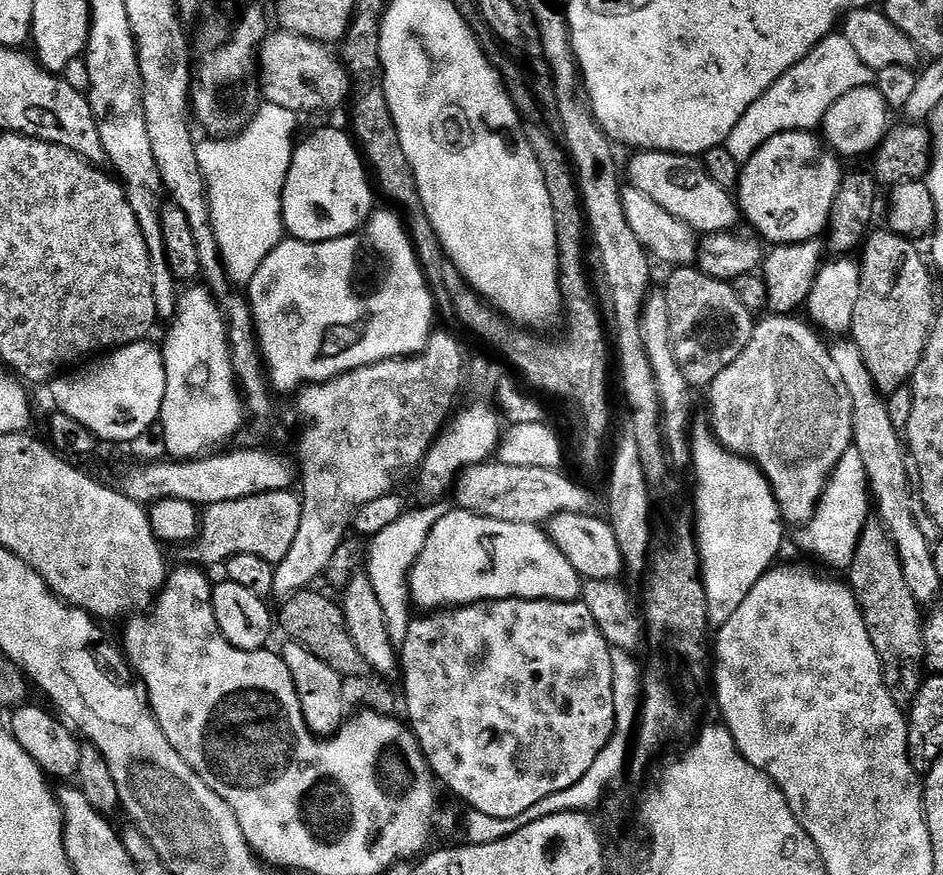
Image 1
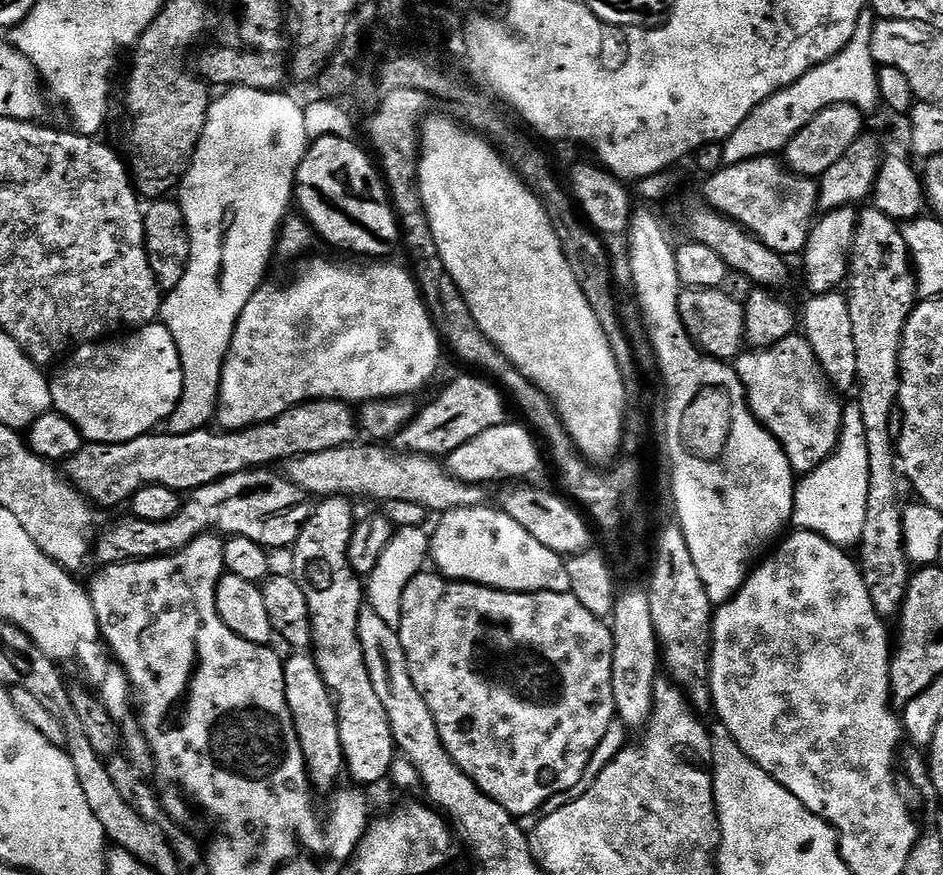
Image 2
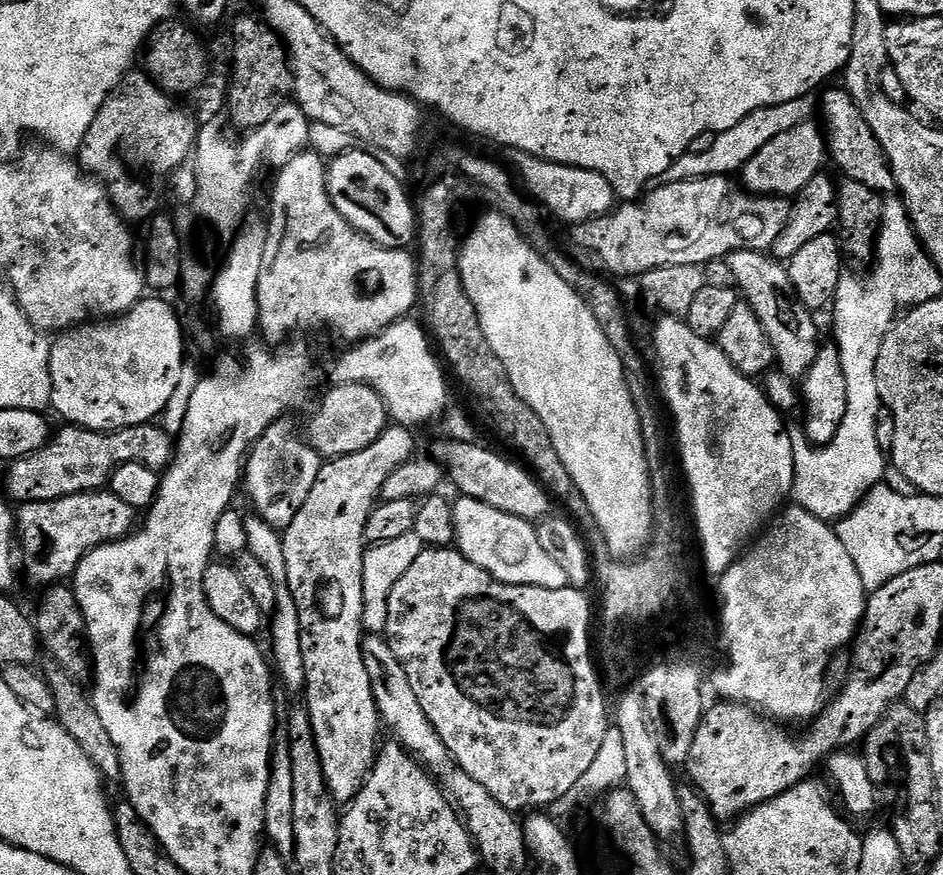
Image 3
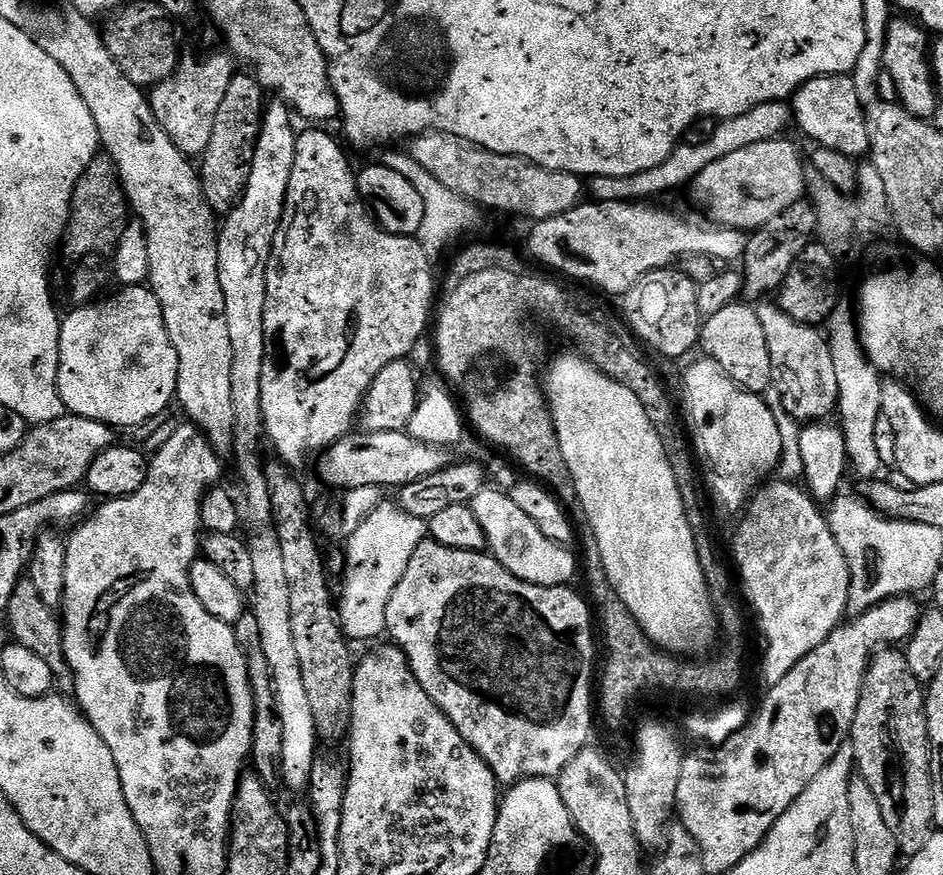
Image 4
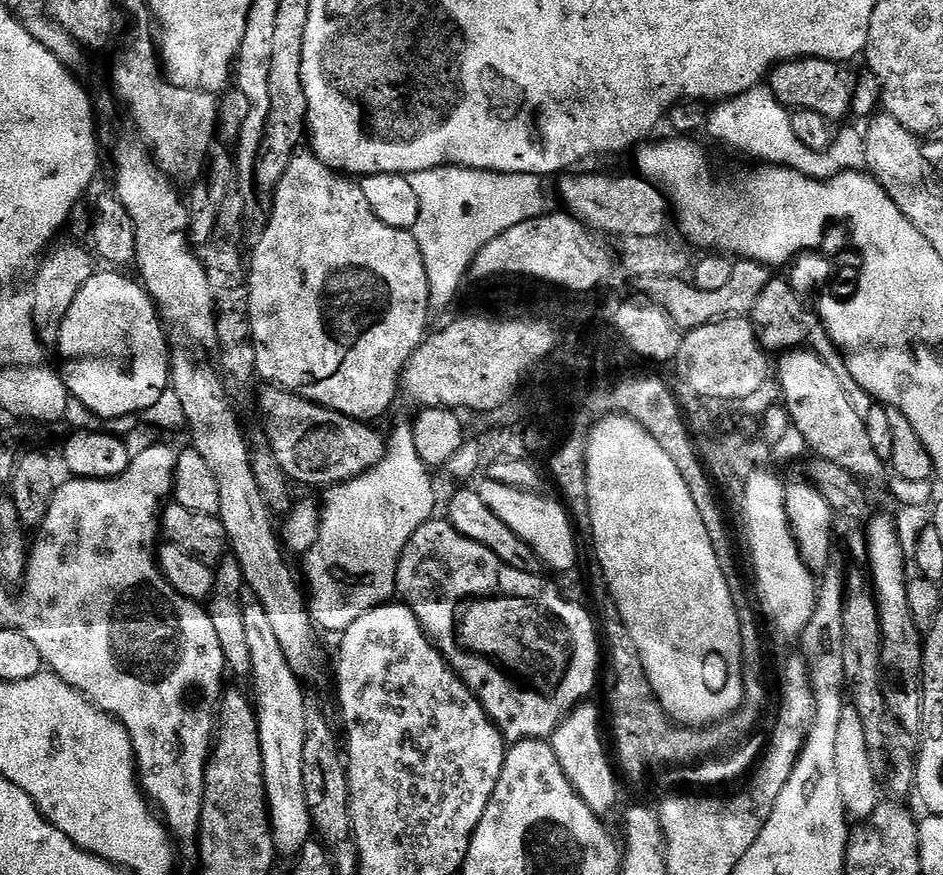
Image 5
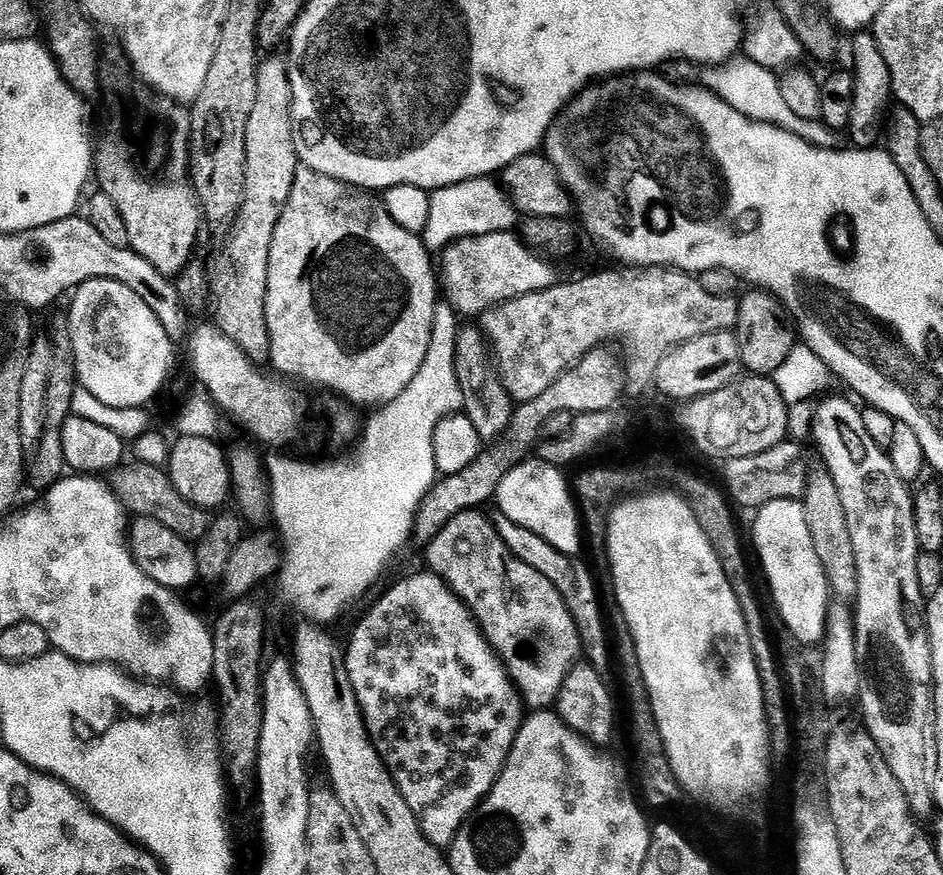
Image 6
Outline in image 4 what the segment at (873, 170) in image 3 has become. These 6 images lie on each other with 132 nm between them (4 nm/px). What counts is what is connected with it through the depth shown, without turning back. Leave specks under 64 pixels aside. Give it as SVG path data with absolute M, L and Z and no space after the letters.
M851 75L819 76L806 82L792 93L790 107L795 127L800 127L813 140L813 145L838 150L838 154L853 158L869 155L872 143L864 125L864 107Z

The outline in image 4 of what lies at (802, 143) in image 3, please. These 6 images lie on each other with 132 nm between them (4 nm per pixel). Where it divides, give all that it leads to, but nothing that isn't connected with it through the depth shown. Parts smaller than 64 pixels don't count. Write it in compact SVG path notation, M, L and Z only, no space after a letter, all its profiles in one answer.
M777 138L766 142L754 142L754 146L746 146L746 150L734 150L734 154L726 154L726 158L718 158L718 162L710 162L690 184L690 190L696 200L705 208L707 215L724 228L735 228L737 232L751 234L756 229L766 226L770 218L778 218L782 210L794 206L794 202L806 196L806 164L800 161L800 154L788 138Z

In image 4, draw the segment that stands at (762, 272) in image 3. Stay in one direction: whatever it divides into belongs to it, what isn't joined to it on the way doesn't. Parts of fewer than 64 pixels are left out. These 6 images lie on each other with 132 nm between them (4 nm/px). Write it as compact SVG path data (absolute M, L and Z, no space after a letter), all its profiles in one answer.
M760 302L755 305L758 314L758 322L762 322L762 331L766 334L766 346L770 346L770 366L772 367L772 388L774 392L780 395L780 404L793 416L796 420L804 420L800 422L824 422L829 419L828 416L840 404L840 391L838 390L838 374L834 374L834 358L832 357L832 348L828 345L825 333L819 327L803 324L802 322L794 322L794 318L790 318L790 314L786 314L779 303L764 304L768 302Z

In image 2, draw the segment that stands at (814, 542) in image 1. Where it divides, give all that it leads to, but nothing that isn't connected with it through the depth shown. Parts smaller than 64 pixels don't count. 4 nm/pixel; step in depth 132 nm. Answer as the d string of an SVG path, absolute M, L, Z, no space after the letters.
M848 406L844 410L844 421L840 431L840 440L835 450L819 464L813 472L807 473L797 483L796 497L791 523L799 531L813 532L826 542L845 550L852 550L862 538L862 526L866 524L866 498L870 498L870 450L866 450L866 425L862 422L862 410L859 406Z

